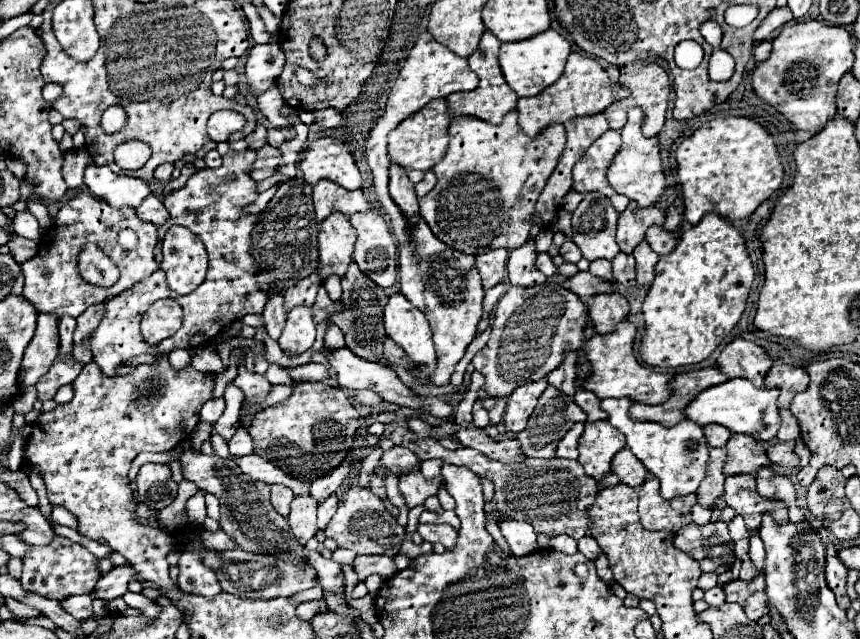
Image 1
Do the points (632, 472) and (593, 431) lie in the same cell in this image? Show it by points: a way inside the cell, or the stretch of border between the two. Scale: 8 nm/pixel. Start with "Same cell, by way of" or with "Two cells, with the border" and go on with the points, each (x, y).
Two cells, with the border (611, 471), (611, 463), (614, 459), (614, 456), (620, 450), (622, 450), (622, 448), (627, 447)

